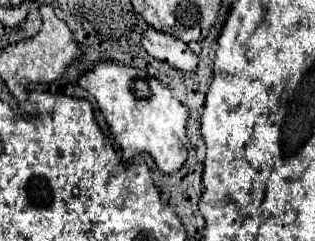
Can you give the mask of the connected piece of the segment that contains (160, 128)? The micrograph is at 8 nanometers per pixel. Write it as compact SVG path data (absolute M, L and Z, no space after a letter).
M98 63L92 71L80 77L80 87L92 93L106 117L116 143L122 149L122 159L130 161L140 153L148 153L162 173L176 173L188 159L188 107L184 107L172 91L156 79L150 79L142 69L118 63Z

